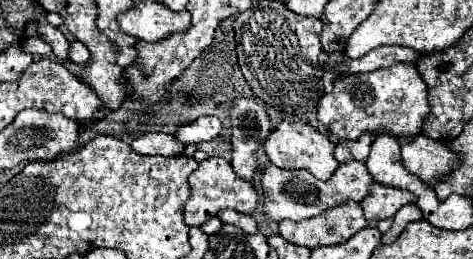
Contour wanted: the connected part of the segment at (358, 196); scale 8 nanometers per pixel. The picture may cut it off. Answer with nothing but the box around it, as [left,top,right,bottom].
[260,162,374,222]

